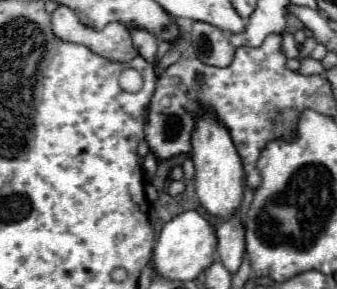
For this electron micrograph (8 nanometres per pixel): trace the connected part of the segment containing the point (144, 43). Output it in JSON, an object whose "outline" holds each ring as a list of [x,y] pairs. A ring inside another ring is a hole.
{"outline":[[[129,27],[131,31],[131,39],[135,43],[135,49],[139,51],[141,57],[145,57],[147,61],[155,61],[155,53],[157,53],[157,35],[147,31],[147,29],[141,29],[141,27]]]}

